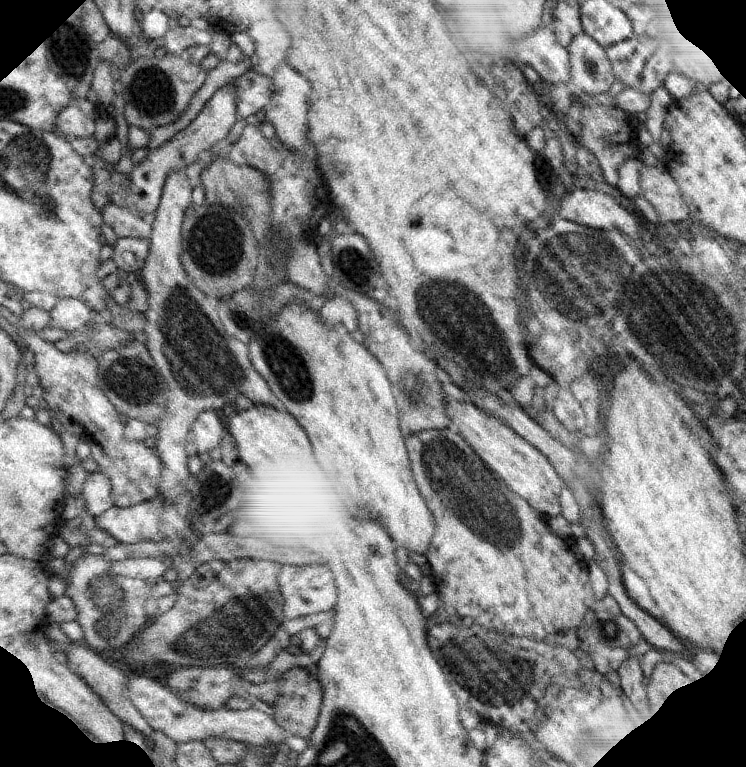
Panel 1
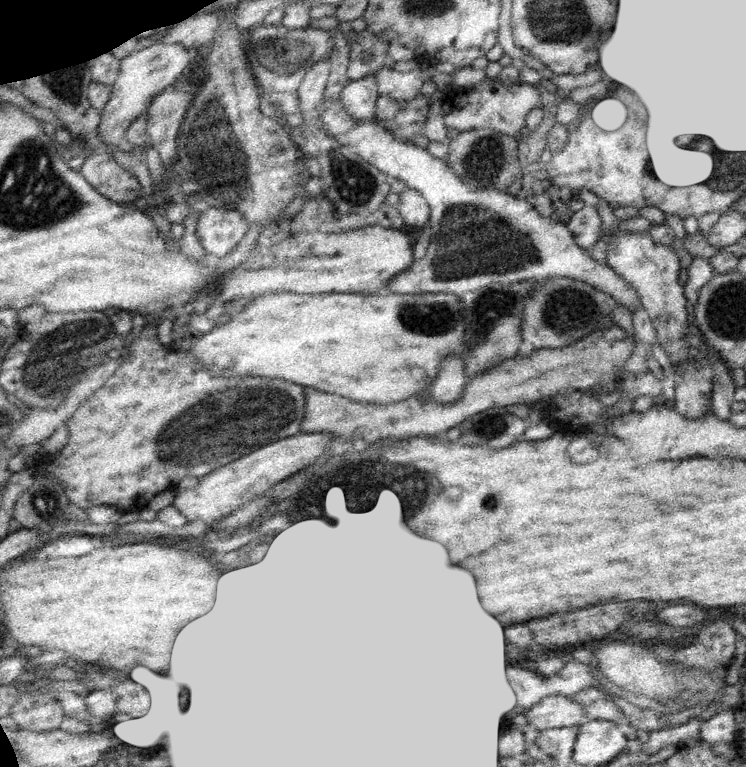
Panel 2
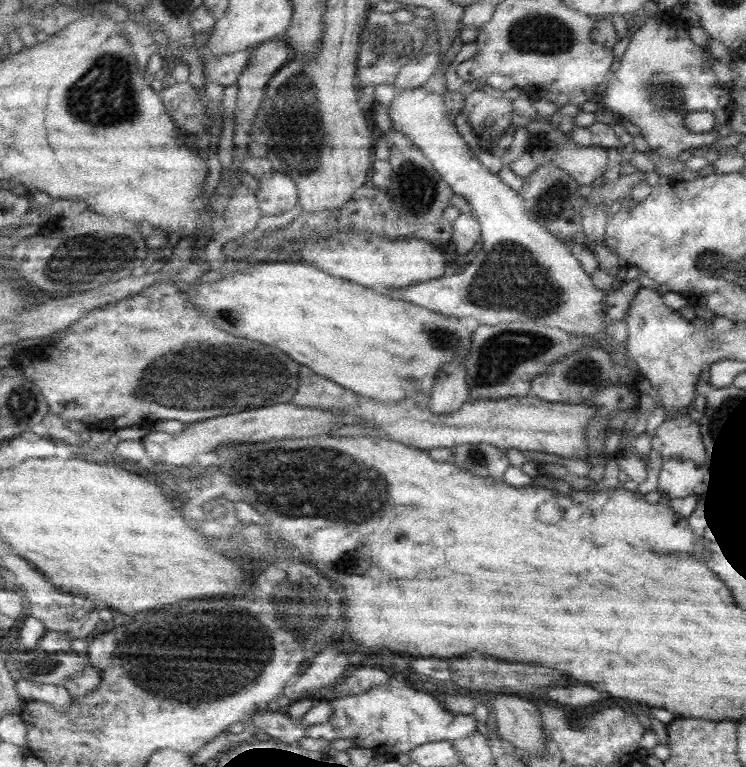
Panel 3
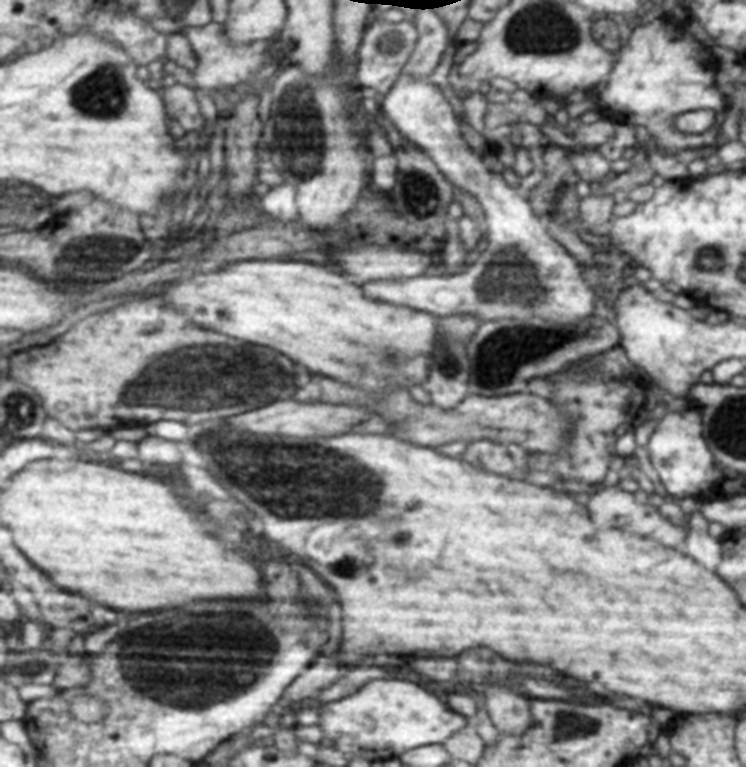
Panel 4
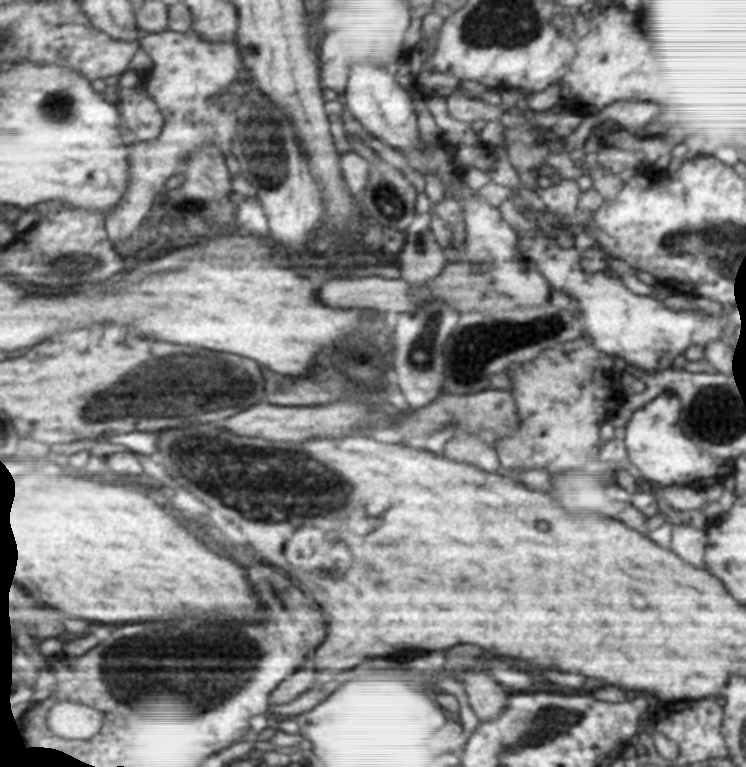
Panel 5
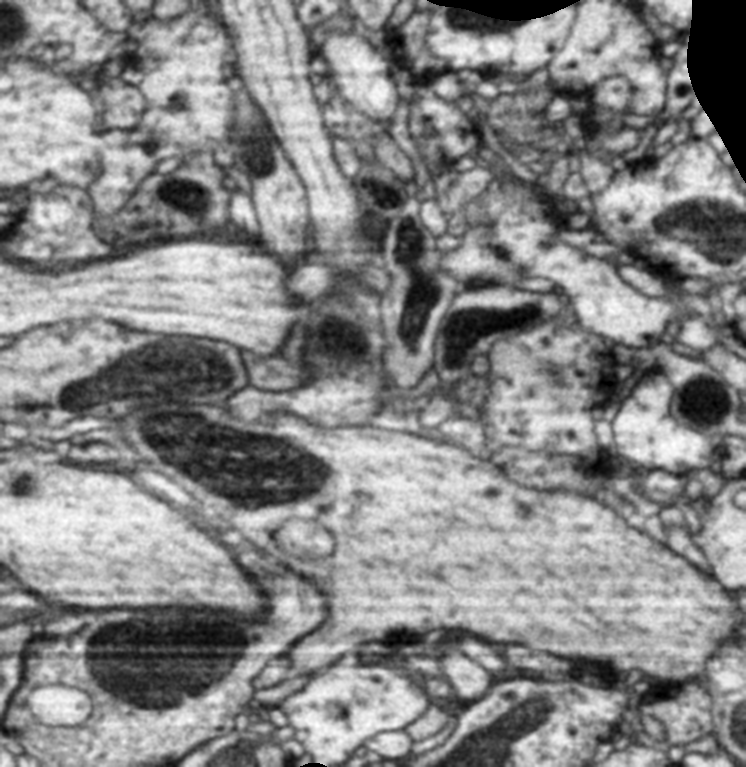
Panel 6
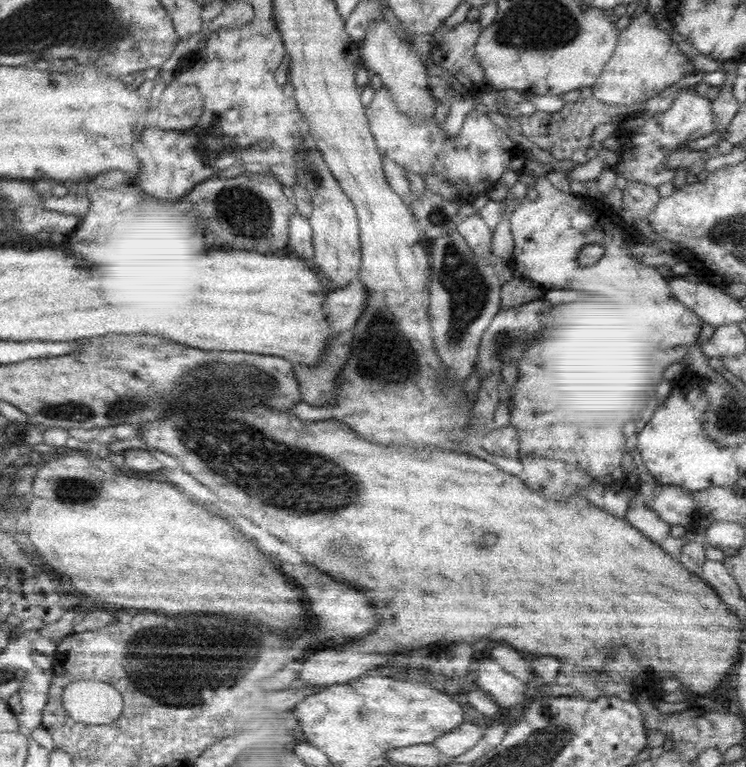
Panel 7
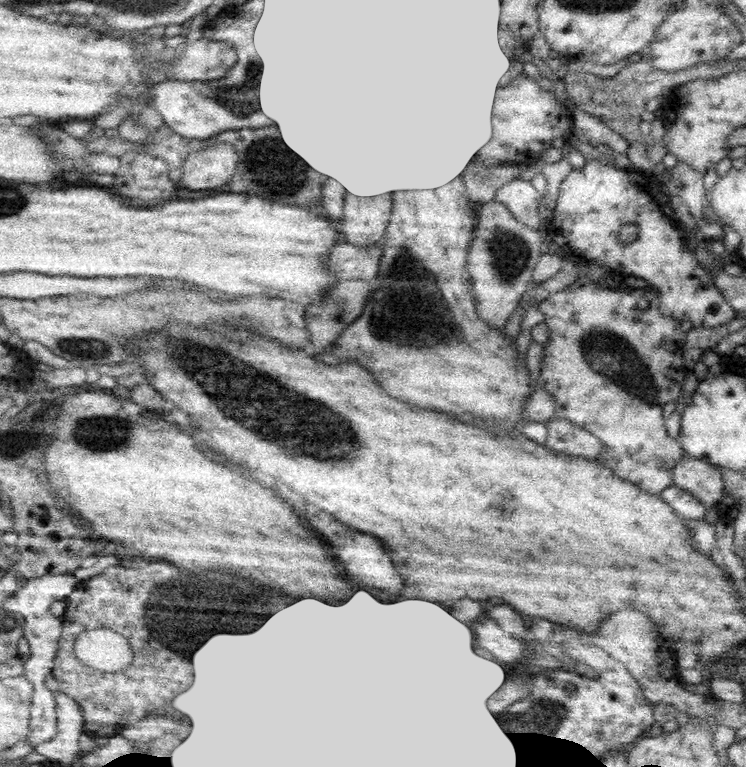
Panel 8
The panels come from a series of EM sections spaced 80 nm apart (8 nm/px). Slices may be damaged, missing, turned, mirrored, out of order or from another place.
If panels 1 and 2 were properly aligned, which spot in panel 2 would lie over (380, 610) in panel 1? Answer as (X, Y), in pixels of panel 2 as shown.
(169, 285)

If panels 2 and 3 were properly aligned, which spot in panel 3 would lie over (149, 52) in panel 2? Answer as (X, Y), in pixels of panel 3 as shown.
(262, 0)

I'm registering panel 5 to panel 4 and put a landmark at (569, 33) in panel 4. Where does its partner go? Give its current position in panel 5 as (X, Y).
(527, 28)

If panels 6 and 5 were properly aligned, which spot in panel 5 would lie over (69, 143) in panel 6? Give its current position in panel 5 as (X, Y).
(84, 157)

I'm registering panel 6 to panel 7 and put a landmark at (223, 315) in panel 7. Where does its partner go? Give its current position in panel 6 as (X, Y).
(167, 301)

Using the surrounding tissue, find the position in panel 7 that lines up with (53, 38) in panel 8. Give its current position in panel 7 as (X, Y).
(33, 89)

